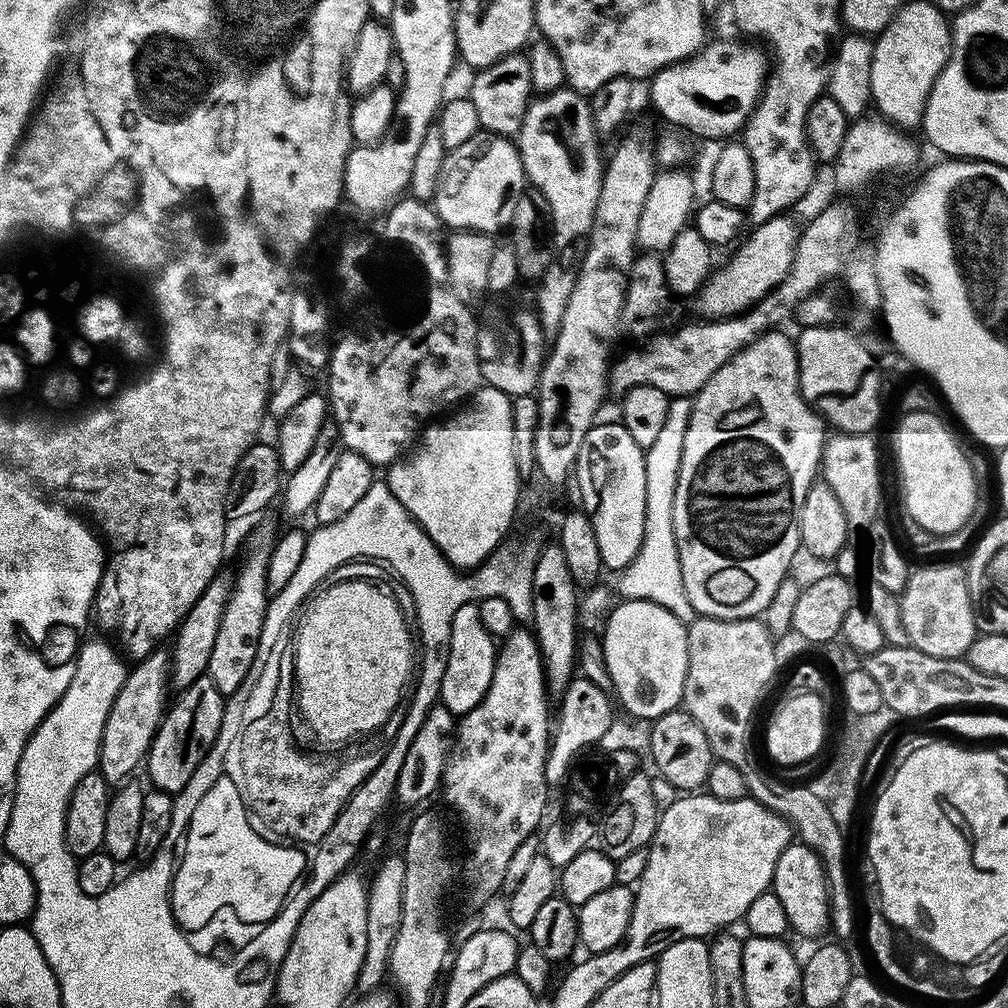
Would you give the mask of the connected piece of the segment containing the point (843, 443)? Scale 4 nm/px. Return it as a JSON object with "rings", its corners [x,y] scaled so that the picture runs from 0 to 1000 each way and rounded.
{"rings":[[[833,429],[825,431],[817,438],[815,476],[823,482],[827,494],[835,498],[842,525],[864,525],[871,514],[873,504],[873,448],[861,431]]]}

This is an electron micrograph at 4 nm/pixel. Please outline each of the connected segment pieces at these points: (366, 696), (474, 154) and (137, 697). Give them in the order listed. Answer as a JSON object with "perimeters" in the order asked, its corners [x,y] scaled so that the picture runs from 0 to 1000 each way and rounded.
{"perimeters":[[[[365,575],[332,578],[314,586],[301,600],[293,616],[292,642],[298,650],[298,698],[302,698],[302,710],[310,714],[310,722],[313,722],[317,734],[341,734],[341,730],[349,730],[357,722],[369,722],[369,718],[380,723],[401,687],[405,666],[411,663],[411,631],[403,617],[395,613],[401,606],[389,596],[389,588],[375,585]]],[[[477,129],[441,154],[434,175],[431,209],[438,223],[444,225],[445,222],[445,227],[492,232],[495,226],[503,227],[507,223],[508,213],[518,200],[519,194],[516,193],[520,187],[522,178],[513,144],[503,135],[491,135],[488,131]]],[[[155,645],[135,661],[133,659],[111,697],[111,704],[102,722],[102,732],[99,734],[97,755],[99,765],[110,779],[118,779],[130,771],[138,756],[140,759],[146,749],[165,705],[165,685],[167,686],[169,679],[170,654],[166,646],[164,648]]]]}

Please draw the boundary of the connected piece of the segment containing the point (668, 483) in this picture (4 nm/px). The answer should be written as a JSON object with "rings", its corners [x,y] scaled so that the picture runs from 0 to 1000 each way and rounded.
{"rings":[[[672,393],[664,396],[663,406],[661,407],[661,419],[657,419],[657,427],[653,435],[649,438],[649,442],[645,442],[639,449],[641,458],[641,526],[637,534],[637,542],[625,558],[625,562],[614,568],[615,591],[624,595],[640,595],[649,597],[653,601],[661,601],[669,613],[680,617],[690,614],[692,608],[685,597],[681,589],[681,581],[677,577],[677,562],[673,554],[673,542],[669,534],[669,486],[673,482],[673,466],[677,458],[677,438],[681,438],[681,423],[685,419],[687,410],[687,397],[681,393]]]}

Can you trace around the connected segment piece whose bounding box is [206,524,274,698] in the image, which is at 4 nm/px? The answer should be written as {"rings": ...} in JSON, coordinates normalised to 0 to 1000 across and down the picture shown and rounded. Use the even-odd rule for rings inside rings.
{"rings":[[[256,521],[254,529],[246,536],[246,545],[242,548],[238,568],[235,569],[234,576],[231,574],[228,579],[226,595],[223,597],[222,608],[219,611],[219,619],[216,621],[215,633],[208,648],[204,668],[223,692],[232,688],[246,672],[246,666],[256,646],[257,630],[260,629],[261,615],[264,613],[268,594],[264,565],[271,539],[272,531],[270,532],[269,522]]]}

